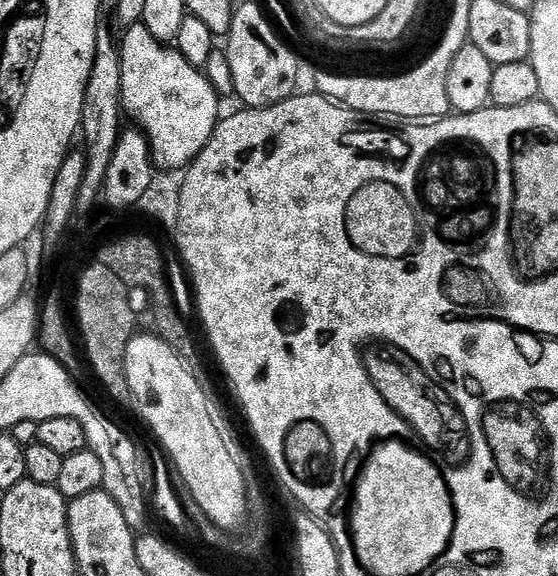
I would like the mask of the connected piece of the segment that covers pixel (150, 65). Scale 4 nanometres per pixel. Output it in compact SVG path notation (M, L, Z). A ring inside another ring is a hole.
M142 23L133 24L124 29L119 40L121 65L123 66L123 84L121 86L121 107L124 115L129 116L134 125L145 133L149 140L149 149L153 151L153 163L161 170L185 170L205 149L211 134L217 129L217 92L213 84L204 75L202 69L191 66L187 58L176 47L166 46L153 37Z

